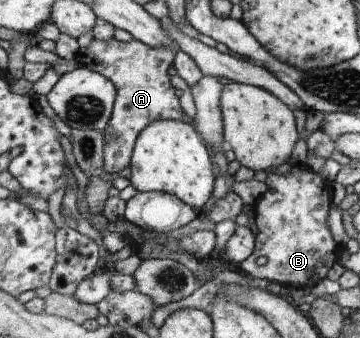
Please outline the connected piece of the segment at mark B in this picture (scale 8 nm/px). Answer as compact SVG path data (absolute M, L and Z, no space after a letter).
M294 165L286 174L268 172L265 184L268 189L255 206L258 235L254 252L240 262L240 271L253 278L312 288L327 276L339 255L327 227L332 201L331 183L306 165Z

